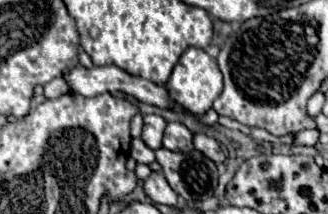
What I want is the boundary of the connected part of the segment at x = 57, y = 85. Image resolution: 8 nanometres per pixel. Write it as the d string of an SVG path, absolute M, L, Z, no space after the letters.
M55 78L55 80L51 80L51 82L45 84L45 96L51 98L51 100L55 100L57 96L69 94L69 92L71 92L71 88L69 88L69 84L67 84L65 78Z

